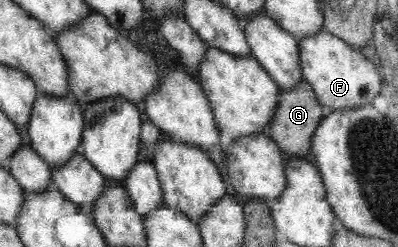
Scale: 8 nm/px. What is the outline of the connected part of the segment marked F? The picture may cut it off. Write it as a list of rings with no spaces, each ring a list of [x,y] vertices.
[[[319,29],[319,33],[297,40],[300,51],[302,78],[317,96],[318,103],[325,111],[351,109],[371,104],[379,92],[379,76],[375,66],[351,50],[349,44]]]

